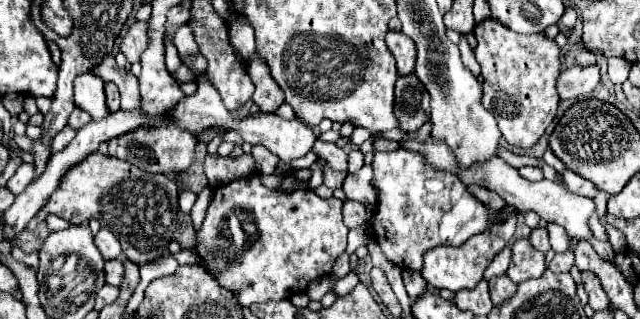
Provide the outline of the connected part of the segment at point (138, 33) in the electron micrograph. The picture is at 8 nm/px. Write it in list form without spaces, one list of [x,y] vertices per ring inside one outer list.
[[[135,21],[127,35],[123,37],[123,43],[121,43],[121,51],[125,53],[127,61],[129,63],[137,63],[141,53],[145,51],[145,45],[149,45],[147,41],[149,37],[149,29],[147,29],[147,21]]]

